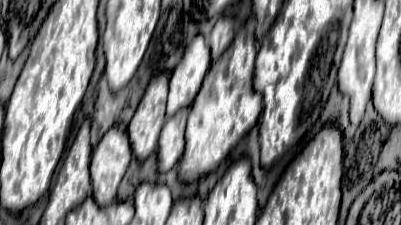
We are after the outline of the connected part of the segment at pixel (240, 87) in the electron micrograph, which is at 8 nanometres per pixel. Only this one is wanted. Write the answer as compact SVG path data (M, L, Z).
M249 20L235 34L233 44L223 52L223 56L211 64L203 80L203 86L191 106L185 132L187 144L179 166L179 178L183 182L189 182L215 170L235 148L235 144L257 124L257 118L263 110L263 100L261 94L255 92L253 88L255 54L257 54L255 26L253 20Z

